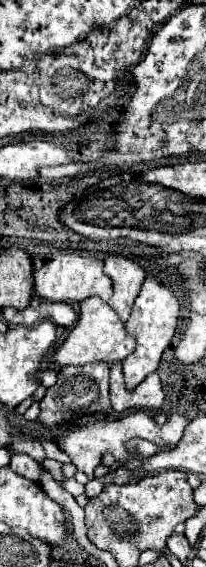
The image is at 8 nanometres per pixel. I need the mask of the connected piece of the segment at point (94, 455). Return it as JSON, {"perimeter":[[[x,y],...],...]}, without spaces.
{"perimeter":[[[136,411],[136,413],[130,413],[122,419],[104,419],[104,421],[94,421],[86,427],[72,427],[72,429],[66,429],[62,435],[56,437],[56,445],[68,453],[68,457],[74,461],[74,465],[84,471],[88,475],[88,479],[94,477],[94,467],[100,463],[100,455],[104,455],[106,451],[114,455],[116,461],[120,461],[122,465],[126,465],[130,459],[134,459],[134,455],[128,455],[124,443],[132,437],[140,437],[140,439],[148,439],[156,445],[176,445],[180,441],[180,435],[184,431],[184,427],[188,425],[188,419],[182,417],[182,415],[170,415],[166,419],[166,423],[158,425],[148,413],[144,411]]]}

